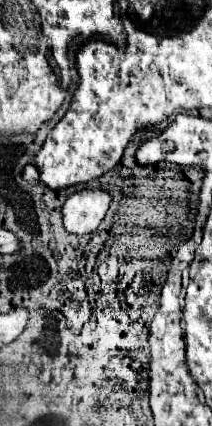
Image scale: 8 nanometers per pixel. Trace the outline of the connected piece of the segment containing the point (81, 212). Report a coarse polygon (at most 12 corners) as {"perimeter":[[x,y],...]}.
{"perimeter":[[81,189],[63,205],[69,233],[89,233],[111,205],[103,189]]}

